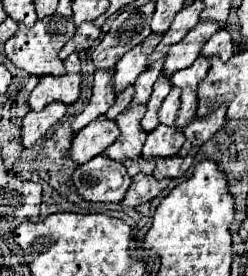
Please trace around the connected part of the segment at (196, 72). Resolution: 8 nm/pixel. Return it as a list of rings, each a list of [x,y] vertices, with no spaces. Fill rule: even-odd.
[[[199,56],[193,66],[185,70],[177,70],[177,74],[171,76],[171,84],[181,88],[181,114],[177,120],[177,126],[183,128],[185,124],[191,122],[197,110],[197,84],[205,78],[209,70],[209,58]]]

